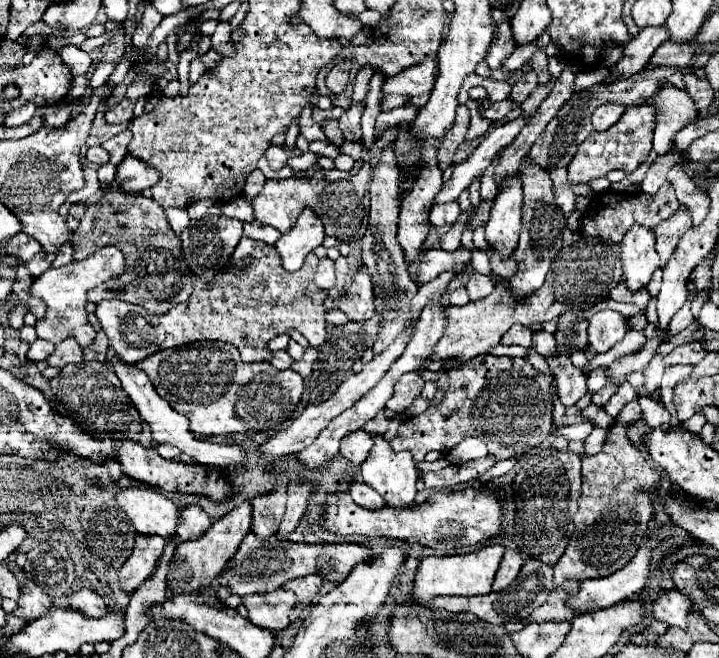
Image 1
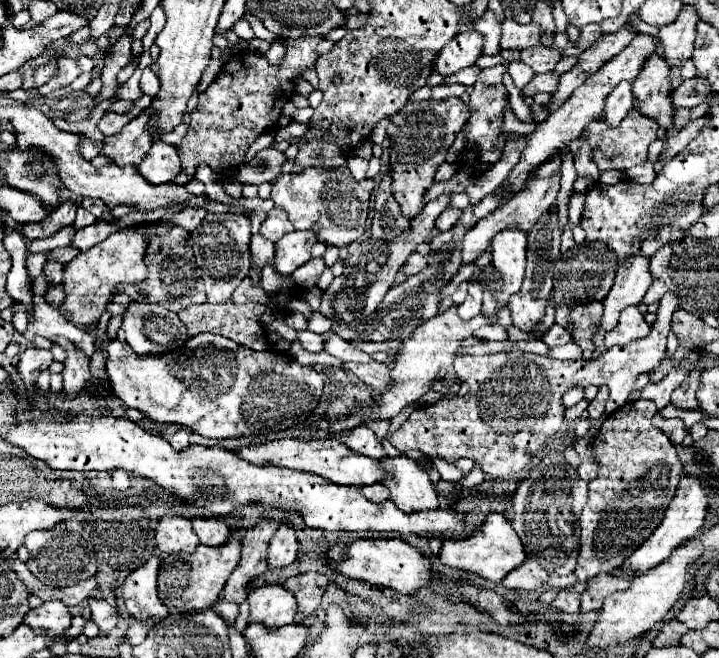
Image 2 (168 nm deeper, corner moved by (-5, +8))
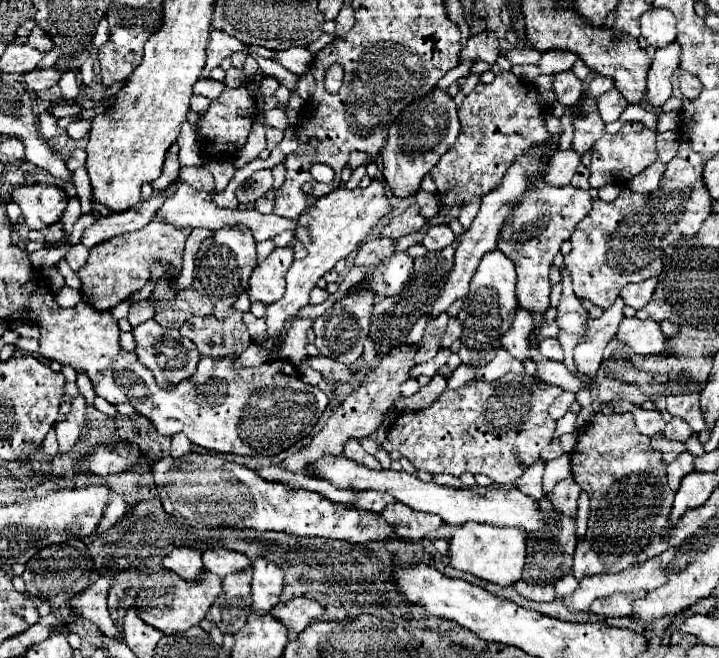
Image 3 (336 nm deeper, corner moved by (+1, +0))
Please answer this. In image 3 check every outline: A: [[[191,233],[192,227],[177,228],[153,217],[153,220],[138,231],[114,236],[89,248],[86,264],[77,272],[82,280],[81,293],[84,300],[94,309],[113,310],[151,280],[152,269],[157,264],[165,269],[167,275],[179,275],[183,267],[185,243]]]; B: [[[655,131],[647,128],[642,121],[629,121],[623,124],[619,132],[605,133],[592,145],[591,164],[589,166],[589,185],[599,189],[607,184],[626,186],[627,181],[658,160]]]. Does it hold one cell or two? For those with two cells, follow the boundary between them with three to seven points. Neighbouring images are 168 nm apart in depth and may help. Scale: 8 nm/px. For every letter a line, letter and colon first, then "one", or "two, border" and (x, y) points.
A: one
B: one

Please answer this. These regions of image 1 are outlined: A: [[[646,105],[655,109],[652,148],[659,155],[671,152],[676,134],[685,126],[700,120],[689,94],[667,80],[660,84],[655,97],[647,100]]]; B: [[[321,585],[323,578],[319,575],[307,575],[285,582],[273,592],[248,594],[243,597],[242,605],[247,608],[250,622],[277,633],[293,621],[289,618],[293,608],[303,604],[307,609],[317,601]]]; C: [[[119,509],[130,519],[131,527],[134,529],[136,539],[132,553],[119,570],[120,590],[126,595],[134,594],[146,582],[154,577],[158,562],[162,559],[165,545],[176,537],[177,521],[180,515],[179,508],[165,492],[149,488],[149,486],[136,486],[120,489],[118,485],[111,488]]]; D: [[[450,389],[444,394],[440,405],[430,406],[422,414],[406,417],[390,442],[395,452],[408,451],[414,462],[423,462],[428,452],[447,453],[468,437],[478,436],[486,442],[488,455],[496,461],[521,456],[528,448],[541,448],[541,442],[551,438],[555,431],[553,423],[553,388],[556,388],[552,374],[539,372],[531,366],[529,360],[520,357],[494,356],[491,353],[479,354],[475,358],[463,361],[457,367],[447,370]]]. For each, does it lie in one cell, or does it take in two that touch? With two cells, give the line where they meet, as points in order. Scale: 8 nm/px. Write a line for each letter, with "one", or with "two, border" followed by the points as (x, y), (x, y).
A: one
B: two, border (281, 587), (289, 589), (294, 594), (297, 606)
C: two, border (136, 534), (141, 533), (148, 536), (156, 534), (166, 542)
D: one

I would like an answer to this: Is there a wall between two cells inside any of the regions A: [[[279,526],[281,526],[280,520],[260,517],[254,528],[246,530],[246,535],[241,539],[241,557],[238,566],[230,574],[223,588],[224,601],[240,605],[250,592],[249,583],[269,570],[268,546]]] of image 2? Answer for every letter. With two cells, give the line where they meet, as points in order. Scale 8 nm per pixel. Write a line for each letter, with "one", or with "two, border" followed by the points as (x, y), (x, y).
A: one

